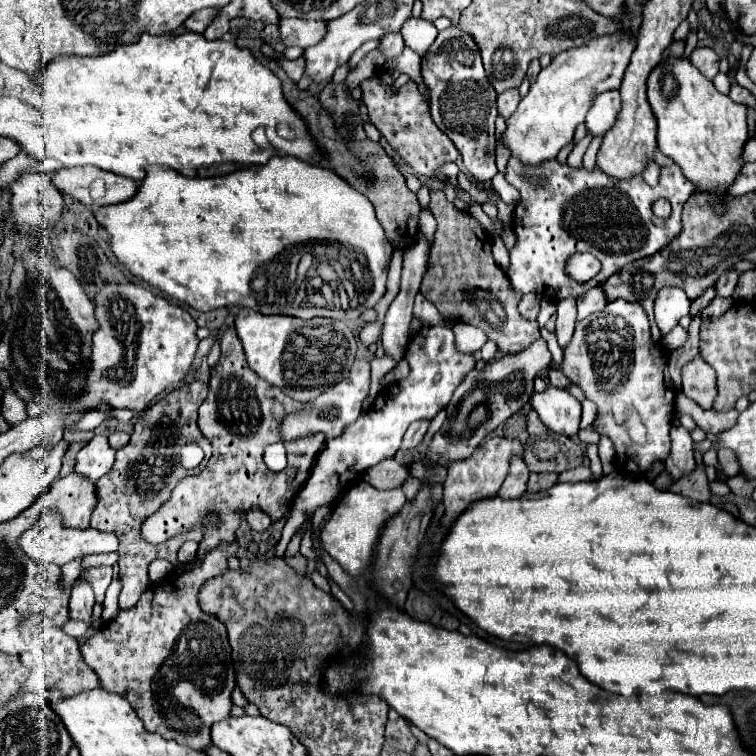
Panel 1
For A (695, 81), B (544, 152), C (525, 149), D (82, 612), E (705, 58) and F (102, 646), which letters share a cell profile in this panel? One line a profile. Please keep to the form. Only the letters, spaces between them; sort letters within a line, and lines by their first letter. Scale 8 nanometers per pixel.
A
B C
D
E
F

